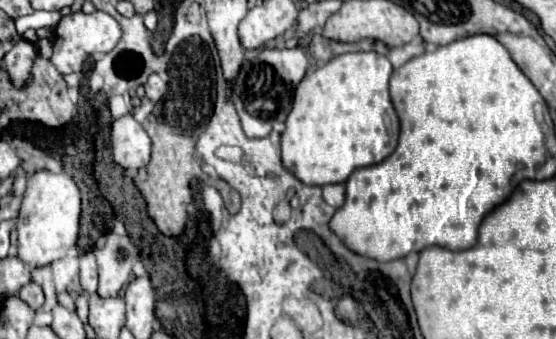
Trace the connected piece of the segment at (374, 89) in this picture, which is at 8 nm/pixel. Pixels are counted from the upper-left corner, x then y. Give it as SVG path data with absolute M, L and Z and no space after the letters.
M350 52L308 72L298 84L286 130L280 136L282 164L302 184L326 186L346 182L362 166L382 162L398 140L396 111L390 100L392 64L384 54Z

